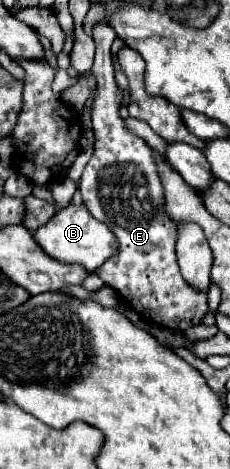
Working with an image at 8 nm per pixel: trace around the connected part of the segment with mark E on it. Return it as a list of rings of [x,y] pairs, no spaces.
[[[101,21],[93,27],[93,39],[97,45],[95,63],[91,69],[97,79],[97,99],[91,111],[95,153],[83,171],[79,189],[89,213],[103,221],[119,241],[119,253],[103,263],[95,273],[145,321],[181,333],[183,329],[199,325],[209,311],[207,293],[191,289],[179,273],[175,257],[177,227],[165,213],[163,187],[153,151],[141,137],[133,135],[125,127],[125,121],[119,115],[123,93],[117,87],[111,61],[115,31]]]

